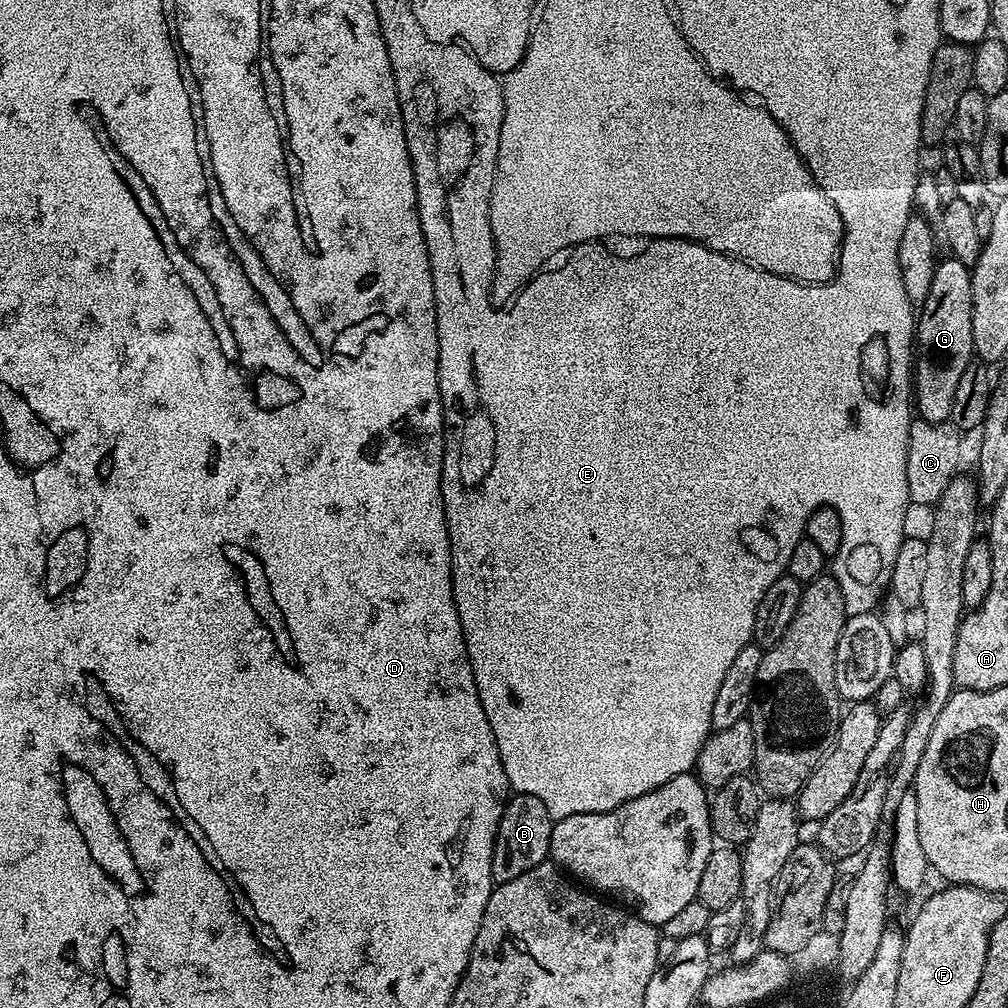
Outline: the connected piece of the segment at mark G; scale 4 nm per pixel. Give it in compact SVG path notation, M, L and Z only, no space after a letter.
M955 258L941 259L934 270L929 297L919 309L914 329L914 408L919 419L931 424L943 424L951 417L954 393L958 382L966 374L966 366L973 363L972 351L972 273L969 265Z

